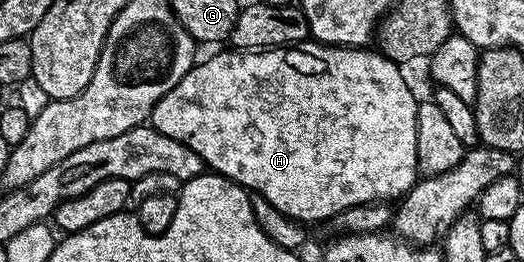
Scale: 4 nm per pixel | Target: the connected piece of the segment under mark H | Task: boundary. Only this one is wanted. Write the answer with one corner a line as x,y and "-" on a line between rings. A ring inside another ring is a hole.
310,39
296,47
270,47
260,51
217,53
206,61
198,60
192,71
183,75
178,85
171,91
167,91
163,99
159,99
159,103
153,106
151,124
163,135
171,135
171,139
191,147
191,151
195,151
195,155
199,155
199,159
203,159
212,172
219,173
234,181
236,185
252,191
256,196
267,199
267,203
279,207
283,215
293,218
294,221
325,223
344,209
350,209
356,205
366,205
372,201
396,202
404,198
409,188
419,180
415,147
419,97
409,90
409,85
401,74
403,69
400,64
389,61
380,51
372,53
371,50
372,48
369,47
323,45

